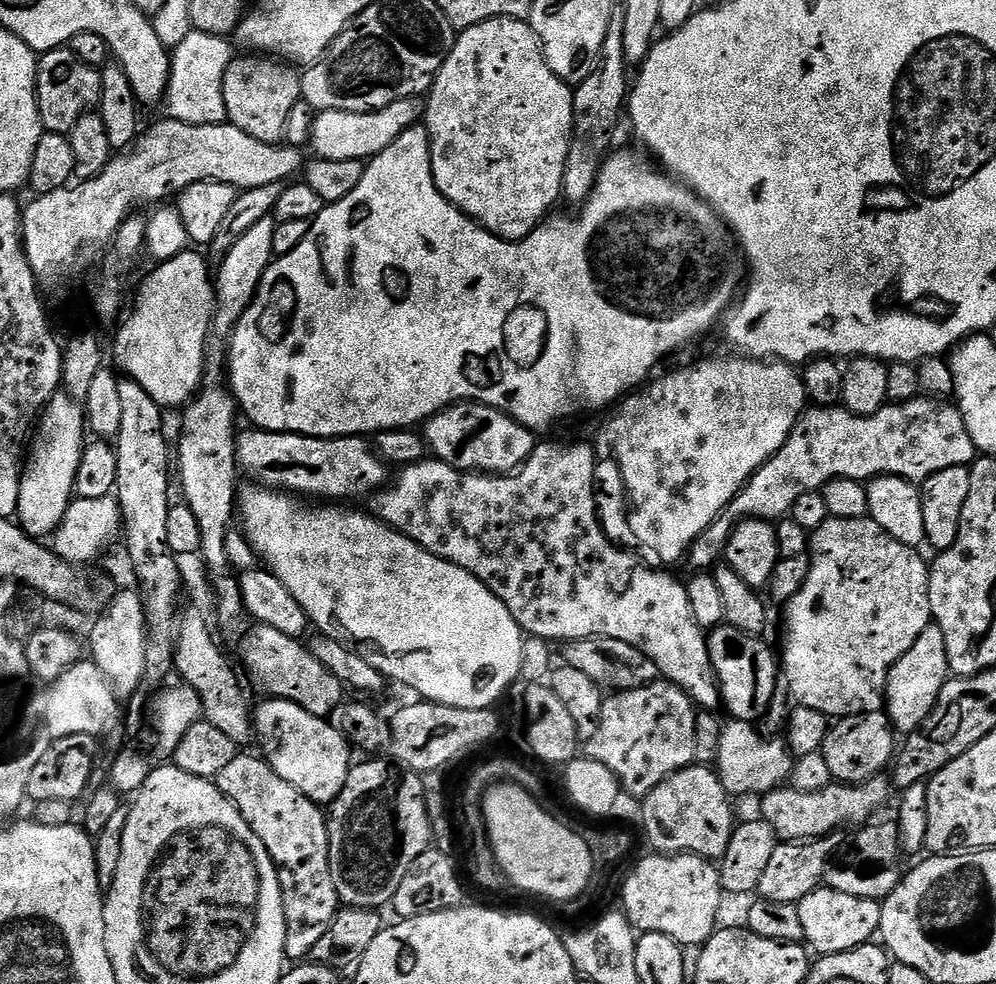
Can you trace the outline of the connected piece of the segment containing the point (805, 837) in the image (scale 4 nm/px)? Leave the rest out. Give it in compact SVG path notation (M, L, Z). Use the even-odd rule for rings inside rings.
M887 775L873 776L866 783L842 784L833 782L822 791L802 792L790 786L781 786L763 795L761 817L775 831L782 842L811 841L833 833L844 824L867 823L876 810L880 809L894 792Z

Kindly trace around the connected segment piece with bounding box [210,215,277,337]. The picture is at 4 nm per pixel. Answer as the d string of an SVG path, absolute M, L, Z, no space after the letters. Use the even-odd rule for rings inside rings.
M271 215L262 218L238 238L228 253L219 261L220 269L214 272L214 291L216 302L213 309L211 331L216 335L227 337L231 335L236 324L241 320L242 314L251 306L252 299L256 297L258 286L266 274L266 270L271 266L274 259L274 230L277 223Z

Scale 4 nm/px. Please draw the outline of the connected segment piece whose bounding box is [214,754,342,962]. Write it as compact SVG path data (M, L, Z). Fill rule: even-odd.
M237 754L230 764L223 767L221 772L215 776L214 782L220 787L225 798L240 811L242 818L246 818L250 830L254 830L254 834L262 838L262 846L266 846L274 862L282 890L282 906L286 914L286 950L284 954L289 961L300 962L311 955L318 938L326 934L326 930L332 925L332 920L342 908L338 892L334 890L334 878L330 878L328 822L321 805L306 798L298 790L294 790L294 786L290 786L285 779L278 778L278 774L274 774L268 761L259 755L256 756Z

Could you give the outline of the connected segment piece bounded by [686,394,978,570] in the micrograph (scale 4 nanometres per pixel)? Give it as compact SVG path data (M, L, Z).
M919 395L915 400L907 400L901 404L885 404L873 416L856 416L843 406L809 407L800 416L794 426L790 438L766 461L766 463L747 480L742 490L728 503L709 528L692 544L686 553L687 563L692 563L696 570L712 570L721 563L724 546L728 537L741 522L746 520L779 521L791 513L794 502L802 494L820 492L825 484L840 478L850 478L867 482L878 476L897 476L903 480L923 482L930 479L938 470L950 470L950 466L968 468L977 459L978 453L970 438L970 430L966 430L964 415L955 403L944 398Z

